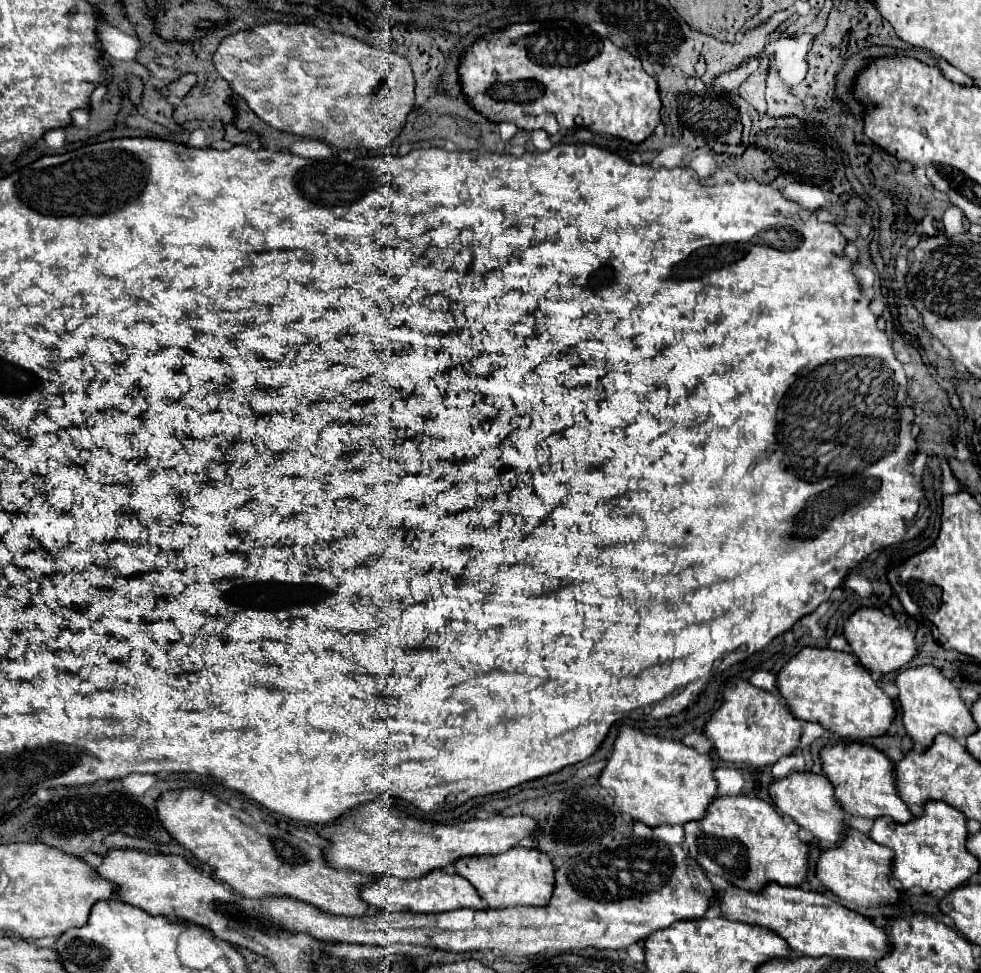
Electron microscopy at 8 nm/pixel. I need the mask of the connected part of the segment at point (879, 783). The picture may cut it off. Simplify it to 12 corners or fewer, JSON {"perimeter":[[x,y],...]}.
{"perimeter":[[869,744],[821,750],[823,774],[851,816],[913,814],[895,764]]}

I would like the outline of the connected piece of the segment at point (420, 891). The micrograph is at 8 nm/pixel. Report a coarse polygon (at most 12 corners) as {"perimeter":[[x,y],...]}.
{"perimeter":[[459,874],[383,876],[361,898],[385,912],[485,910]]}

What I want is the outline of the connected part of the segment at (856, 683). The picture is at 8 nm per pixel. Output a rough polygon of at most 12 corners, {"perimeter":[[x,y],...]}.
{"perimeter":[[803,648],[777,676],[791,712],[845,740],[895,704],[855,654]]}

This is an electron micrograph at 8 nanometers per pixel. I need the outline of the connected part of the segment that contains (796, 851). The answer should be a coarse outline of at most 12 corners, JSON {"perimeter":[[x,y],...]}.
{"perimeter":[[749,796],[685,826],[705,872],[739,890],[801,886],[799,824]]}

